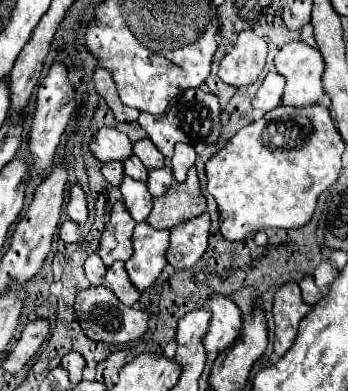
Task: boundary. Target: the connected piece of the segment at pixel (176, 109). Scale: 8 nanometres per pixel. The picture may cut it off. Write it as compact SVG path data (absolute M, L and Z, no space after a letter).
M188 89L170 103L170 107L164 115L156 117L156 115L150 115L150 113L140 113L138 123L148 133L148 137L158 147L158 151L164 157L172 157L176 143L216 145L222 137L220 113L222 113L222 109L220 109L218 97L214 93L210 93L206 89Z

